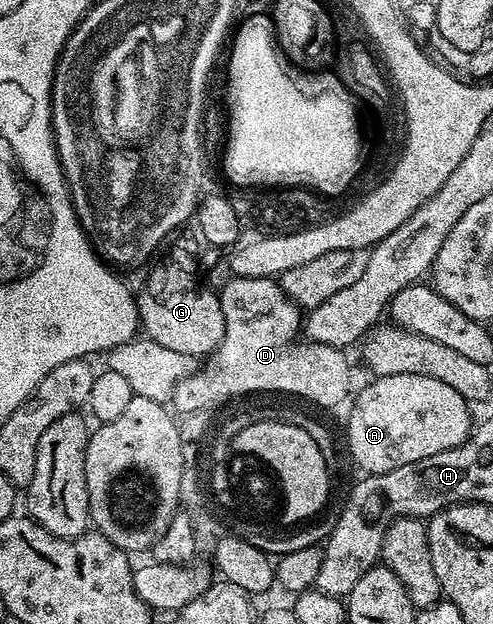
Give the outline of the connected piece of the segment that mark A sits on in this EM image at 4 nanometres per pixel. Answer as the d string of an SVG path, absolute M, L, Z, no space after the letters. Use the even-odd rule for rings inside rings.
M390 374L389 376L378 376L369 379L369 384L355 393L354 399L351 401L352 409L348 412L348 452L352 455L352 460L361 468L361 473L375 474L377 472L389 472L390 470L398 470L398 466L410 466L410 462L422 462L422 458L430 458L430 454L442 454L442 450L450 450L459 444L465 444L468 437L474 431L474 419L472 420L472 412L469 401L464 399L462 394L458 394L458 390L454 390L454 386L446 386L446 382L438 382L438 378L426 378L422 374Z

